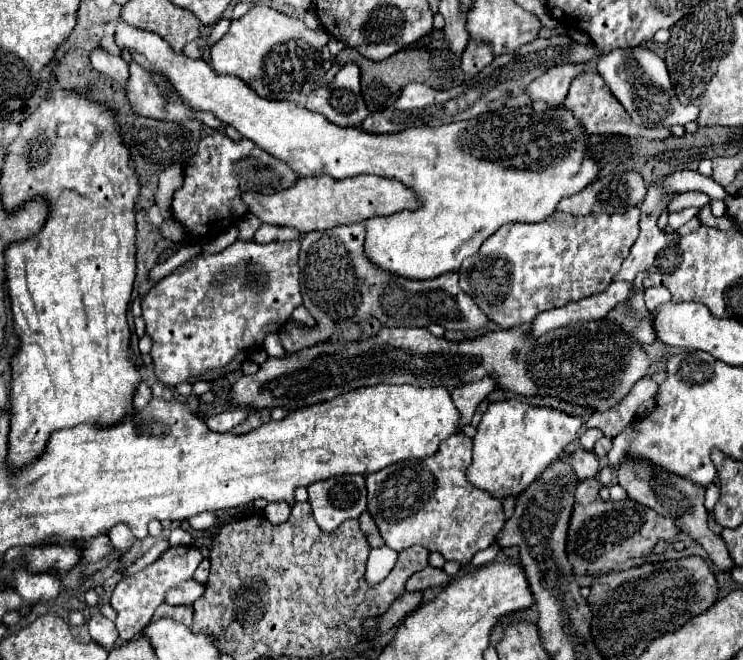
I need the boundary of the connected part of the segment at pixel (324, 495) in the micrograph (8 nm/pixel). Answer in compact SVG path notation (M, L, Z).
M357 474L315 482L307 492L309 504L313 504L313 516L323 532L333 532L347 518L359 518L367 506L365 476Z

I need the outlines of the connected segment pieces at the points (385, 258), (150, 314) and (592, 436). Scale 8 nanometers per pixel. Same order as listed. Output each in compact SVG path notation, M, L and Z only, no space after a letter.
M119 20L117 22L117 28L115 28L115 44L121 48L121 50L127 50L131 54L131 58L143 66L149 74L159 74L163 76L167 82L171 82L171 88L179 94L179 98L183 100L183 104L187 108L193 108L193 110L199 110L199 112L211 112L217 120L221 120L221 124L225 126L231 126L235 128L243 138L249 138L253 140L259 148L267 150L273 158L279 158L283 160L287 166L291 166L291 170L295 174L301 176L331 176L331 178L351 178L351 176L361 176L361 174L375 174L375 176L381 176L381 178L389 178L389 180L399 180L401 184L405 184L409 190L413 190L417 194L417 202L419 202L419 208L417 210L401 210L393 216L387 216L387 218L371 218L371 220L365 220L365 230L367 230L367 236L365 236L365 256L367 260L377 266L379 270L385 270L385 272L391 272L395 276L401 276L401 278L411 278L411 280L431 280L431 278L437 278L445 272L455 272L461 268L461 262L465 258L469 258L471 254L475 254L481 244L493 234L497 232L503 224L509 224L509 222L527 222L527 224L535 224L535 222L541 222L545 220L547 216L551 216L559 204L559 200L567 198L567 196L573 196L577 194L579 190L583 190L591 180L595 180L599 168L597 164L585 156L585 144L587 144L587 136L583 134L583 130L579 130L579 124L575 122L573 114L567 114L567 110L563 110L561 106L557 106L555 110L547 110L547 106L521 106L521 108L503 108L503 110L497 110L497 112L487 112L487 114L481 114L479 118L471 118L471 120L463 120L463 122L455 122L455 124L443 124L443 126L437 126L437 128L407 128L403 132L395 132L395 134L371 134L371 132L363 132L359 128L341 128L341 126L335 126L331 122L327 122L327 118L307 110L307 108L299 108L295 102L281 102L281 100L267 100L267 98L259 98L259 94L255 94L243 80L235 78L235 76L219 76L215 74L215 70L205 62L205 60L193 60L193 58L187 58L185 54L181 52L173 52L165 42L161 42L161 38L153 32L147 32L147 30L139 30L139 28L133 28L129 26L127 22Z
M235 240L223 252L209 256L195 256L161 282L157 282L143 298L143 320L147 322L147 334L153 338L151 358L155 376L165 386L177 386L193 376L201 376L207 370L223 368L243 348L261 346L267 332L279 332L291 312L301 306L299 292L299 240L257 244L253 240Z
M587 428L587 430L581 434L579 442L581 442L581 446L583 446L583 448L591 450L591 448L593 448L593 444L595 444L601 436L603 436L603 432L601 432L599 428Z

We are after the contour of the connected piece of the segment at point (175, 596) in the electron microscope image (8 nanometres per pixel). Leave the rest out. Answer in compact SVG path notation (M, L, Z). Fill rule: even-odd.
M187 580L181 586L177 586L175 590L169 590L165 602L167 604L175 604L175 606L177 604L191 606L191 604L195 604L203 596L203 592L205 592L205 584L201 584L197 580Z

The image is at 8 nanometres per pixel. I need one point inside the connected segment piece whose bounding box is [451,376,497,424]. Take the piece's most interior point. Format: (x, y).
(466, 397)

